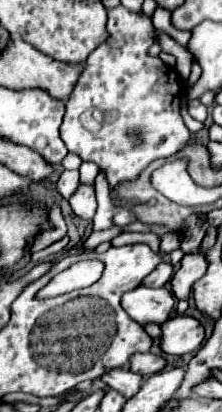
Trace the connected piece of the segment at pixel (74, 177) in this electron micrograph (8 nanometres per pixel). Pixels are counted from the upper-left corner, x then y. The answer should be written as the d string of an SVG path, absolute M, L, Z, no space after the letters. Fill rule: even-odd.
M76 169L74 171L64 171L60 175L60 179L58 179L58 191L60 191L60 195L68 199L76 191L76 187L78 187L78 171Z

